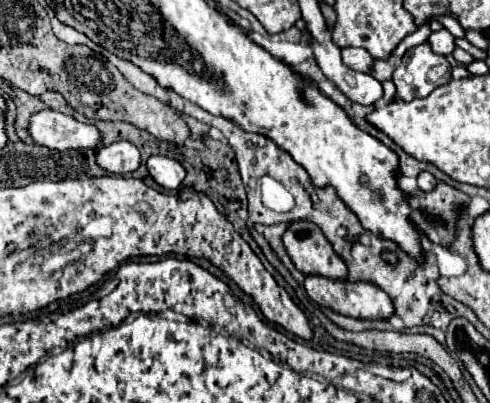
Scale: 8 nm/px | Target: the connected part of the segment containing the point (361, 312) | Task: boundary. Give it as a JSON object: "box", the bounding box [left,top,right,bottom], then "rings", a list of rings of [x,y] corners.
{"box":[305,275,393,319],"rings":[[[307,275],[305,277],[305,291],[307,295],[319,303],[325,305],[337,313],[351,315],[351,317],[361,317],[361,319],[387,319],[393,315],[393,303],[383,293],[377,285],[371,285],[367,281],[331,281],[329,277],[319,277],[319,275]]]}

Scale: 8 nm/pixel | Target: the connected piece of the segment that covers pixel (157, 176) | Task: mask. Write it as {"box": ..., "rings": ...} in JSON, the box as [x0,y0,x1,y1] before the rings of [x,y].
{"box":[147,155,187,189],"rings":[[[161,155],[149,157],[147,171],[165,189],[177,189],[187,175],[187,171],[183,169],[183,165],[179,165],[179,161],[169,159],[169,157],[161,157]]]}

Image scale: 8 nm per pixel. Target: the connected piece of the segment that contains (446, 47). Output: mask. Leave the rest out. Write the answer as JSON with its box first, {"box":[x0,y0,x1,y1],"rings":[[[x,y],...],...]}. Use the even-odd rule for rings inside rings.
{"box":[429,29,455,55],"rings":[[[439,29],[431,33],[429,43],[431,43],[431,49],[439,55],[451,55],[455,49],[455,37],[447,29]]]}

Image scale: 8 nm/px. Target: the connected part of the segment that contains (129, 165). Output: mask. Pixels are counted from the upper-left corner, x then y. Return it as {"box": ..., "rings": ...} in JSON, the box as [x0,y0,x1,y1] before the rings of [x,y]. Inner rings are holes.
{"box":[97,141,141,175],"rings":[[[117,141],[97,151],[97,163],[105,171],[127,175],[127,173],[133,173],[141,165],[141,153],[133,143]]]}

